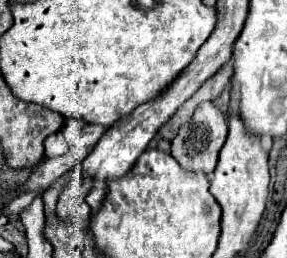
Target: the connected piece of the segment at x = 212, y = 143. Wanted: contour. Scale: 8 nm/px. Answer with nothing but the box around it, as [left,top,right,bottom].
[171,103,227,175]

